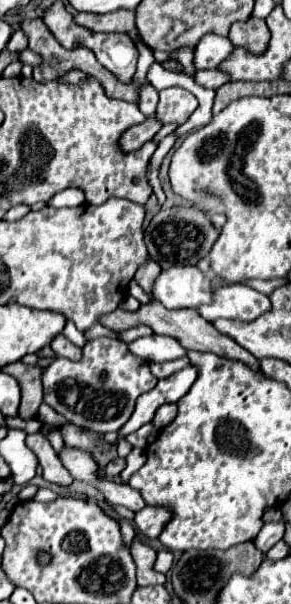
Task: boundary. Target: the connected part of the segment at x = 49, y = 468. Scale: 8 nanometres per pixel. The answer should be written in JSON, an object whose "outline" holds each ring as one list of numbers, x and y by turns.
{"outline":[[34,433,26,437,26,445,36,453,40,465,42,465,42,475,46,481,52,483,69,486,73,482,73,478,65,467,62,467,60,457,56,455,56,451,52,449,50,441,46,439,44,433]]}

